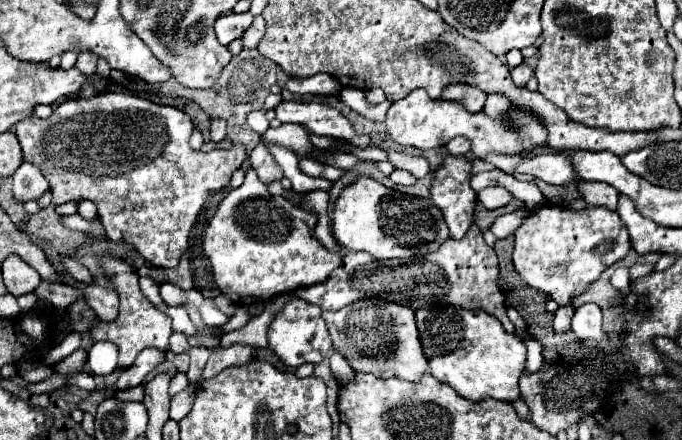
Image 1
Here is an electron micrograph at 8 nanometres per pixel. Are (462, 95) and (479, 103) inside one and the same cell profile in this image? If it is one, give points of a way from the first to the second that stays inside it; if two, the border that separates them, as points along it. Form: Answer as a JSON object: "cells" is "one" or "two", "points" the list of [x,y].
{"cells":"one","points":[[470,100]]}

